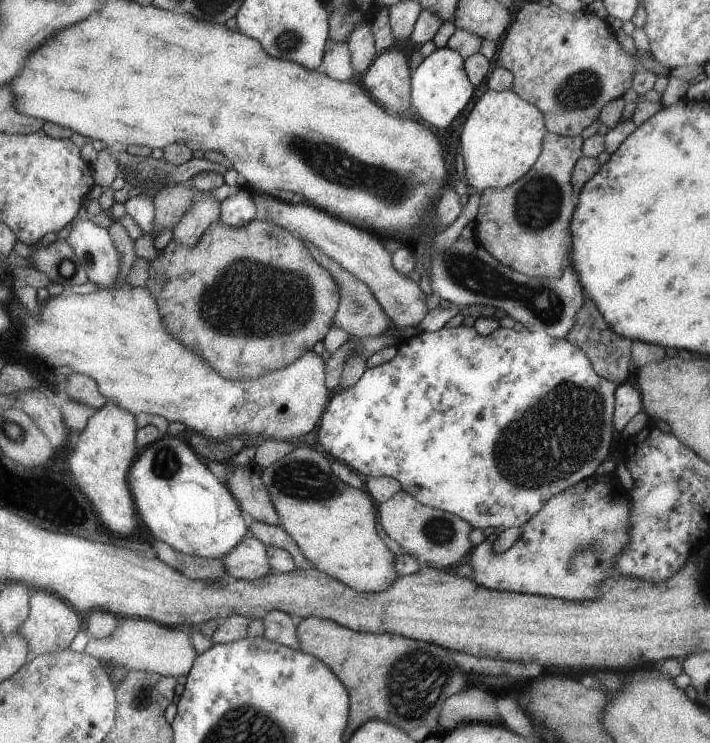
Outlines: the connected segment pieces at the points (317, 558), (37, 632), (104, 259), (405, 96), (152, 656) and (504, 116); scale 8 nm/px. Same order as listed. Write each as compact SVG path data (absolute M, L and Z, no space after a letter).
M308 446L292 450L262 472L272 504L275 504L276 512L279 513L280 526L292 537L314 568L360 592L382 592L392 586L399 576L394 568L396 558L378 536L376 524L372 524L372 512L376 510L372 500L366 496L366 490L344 484L334 474L326 456Z
M35 590L29 600L29 615L22 622L22 626L18 629L20 636L24 636L28 640L27 660L34 660L40 654L48 654L48 652L62 652L69 649L72 640L76 638L76 634L84 627L83 615L78 613L67 601L46 592L46 590Z
M74 217L71 220L70 234L66 242L74 250L74 256L86 269L90 282L97 284L100 289L112 289L116 284L116 276L120 276L120 252L116 252L115 241L112 240L110 228L104 228L87 218Z
M402 47L378 53L363 79L361 84L380 106L401 115L410 108L410 70Z
M141 618L120 620L114 632L107 638L91 637L84 653L112 665L122 665L127 671L151 672L179 678L187 676L197 656L187 628L165 627L154 621Z
M512 89L494 92L486 90L464 123L462 156L466 180L479 192L487 188L501 189L526 175L542 154L546 117L536 105L524 100Z

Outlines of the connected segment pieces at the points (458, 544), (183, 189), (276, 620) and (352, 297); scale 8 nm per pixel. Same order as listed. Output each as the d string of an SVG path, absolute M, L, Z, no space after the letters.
M400 491L382 502L379 508L380 524L392 540L398 542L406 554L412 554L422 566L454 566L472 548L472 526L460 516L420 504L414 496Z
M177 184L161 188L154 195L154 222L152 236L174 228L192 206L195 189L190 184Z
M270 611L263 616L266 640L282 644L292 650L300 650L300 640L296 633L298 632L294 618L284 611Z
M306 242L306 245L310 249L312 256L324 268L327 268L328 272L331 272L331 275L335 277L336 284L339 284L340 287L342 299L340 300L338 314L335 315L335 323L332 324L332 328L342 328L342 330L348 332L350 337L373 337L386 332L391 320L380 306L372 289L365 282L356 278L354 274L348 272L346 268L342 268L340 264L336 264L332 258L328 258L326 252L320 252L320 248L316 244Z

